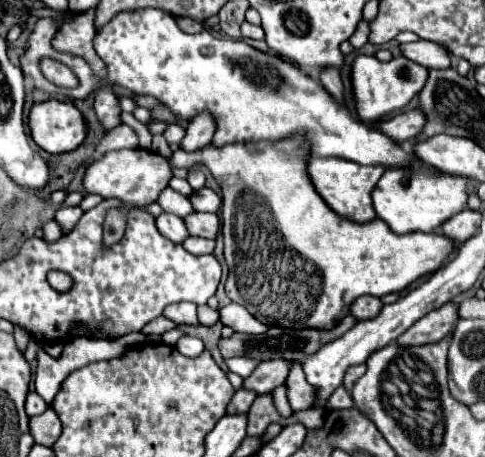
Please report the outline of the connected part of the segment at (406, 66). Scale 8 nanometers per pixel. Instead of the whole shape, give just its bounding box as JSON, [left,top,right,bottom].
[352,56,428,124]

